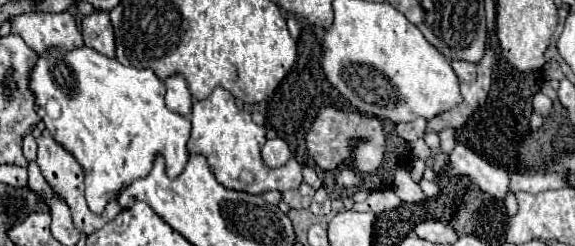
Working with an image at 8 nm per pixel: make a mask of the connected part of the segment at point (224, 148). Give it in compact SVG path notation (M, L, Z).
M217 87L207 99L197 101L191 109L191 139L187 143L187 151L201 153L205 155L215 179L225 185L227 189L235 191L245 191L245 193L255 193L261 195L265 191L277 189L277 191L289 191L297 189L303 181L301 177L301 165L293 169L267 169L265 163L261 161L261 147L265 143L265 127L253 123L251 115L235 105L235 97L223 89Z

